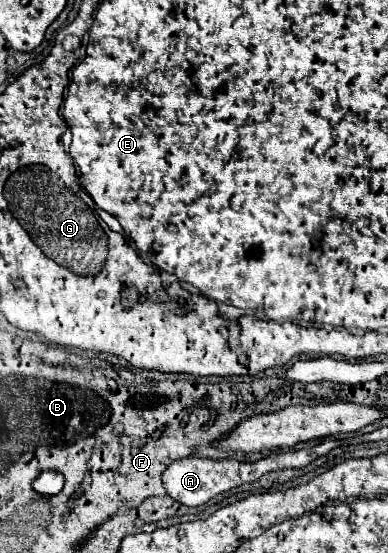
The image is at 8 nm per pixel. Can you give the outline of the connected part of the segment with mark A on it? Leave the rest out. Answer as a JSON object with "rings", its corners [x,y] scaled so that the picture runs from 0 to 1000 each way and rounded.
{"rings":[[[693,823],[678,826],[668,834],[637,837],[637,834],[616,834],[616,830],[523,830],[523,826],[477,826],[477,830],[456,830],[446,834],[425,852],[420,852],[420,881],[430,888],[430,895],[441,895],[451,906],[482,913],[482,917],[513,917],[523,910],[534,910],[544,899],[580,892],[601,881],[616,881],[626,873],[657,870],[673,859],[714,848],[714,823]]]}

